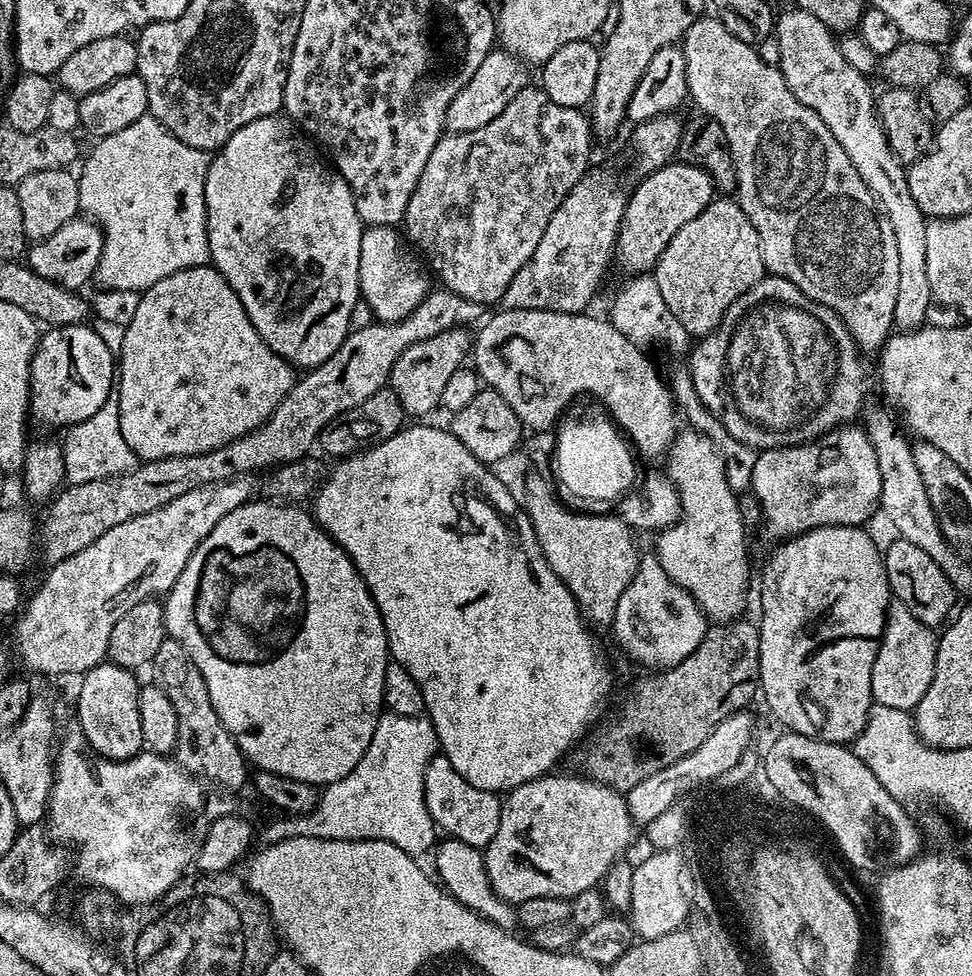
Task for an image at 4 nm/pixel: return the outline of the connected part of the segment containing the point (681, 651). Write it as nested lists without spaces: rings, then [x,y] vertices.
[[[644,554],[640,557],[640,565],[622,598],[618,602],[618,610],[614,614],[610,628],[616,631],[616,640],[637,660],[640,664],[649,664],[649,669],[663,670],[672,668],[675,664],[680,664],[688,655],[700,645],[700,639],[710,627],[699,606],[696,605],[696,599],[690,595],[682,586],[678,586],[662,570],[662,562],[654,554]]]

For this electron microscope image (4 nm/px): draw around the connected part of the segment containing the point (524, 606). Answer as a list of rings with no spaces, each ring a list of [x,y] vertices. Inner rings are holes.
[[[428,422],[413,424],[416,424],[413,428],[405,426],[382,443],[373,444],[354,456],[341,459],[337,463],[340,465],[333,472],[331,469],[316,489],[314,515],[320,527],[327,530],[338,546],[346,550],[358,574],[362,574],[382,614],[389,657],[403,666],[422,690],[424,710],[436,731],[439,751],[450,758],[450,766],[454,766],[454,770],[458,770],[458,774],[462,774],[470,786],[507,794],[526,782],[549,775],[555,769],[552,767],[589,735],[590,729],[601,719],[599,716],[604,708],[604,695],[612,688],[612,676],[596,649],[593,629],[581,614],[574,594],[570,594],[562,578],[550,570],[550,562],[546,562],[542,546],[538,546],[534,526],[525,514],[521,501],[517,497],[515,500],[511,490],[492,473],[495,471],[474,458],[474,454],[470,454],[470,450],[466,450],[466,446],[462,446],[462,442],[458,442],[458,438],[447,427],[431,428]]]

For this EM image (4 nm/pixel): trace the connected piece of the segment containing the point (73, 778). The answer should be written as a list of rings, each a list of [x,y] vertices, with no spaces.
[[[72,722],[59,737],[52,778],[46,831],[57,845],[72,848],[76,855],[76,876],[84,886],[110,892],[124,906],[151,906],[193,867],[193,853],[184,852],[185,838],[168,836],[168,833],[175,823],[185,819],[187,812],[196,812],[203,806],[205,785],[181,768],[175,759],[142,750],[129,760],[108,760],[90,747],[79,723]]]

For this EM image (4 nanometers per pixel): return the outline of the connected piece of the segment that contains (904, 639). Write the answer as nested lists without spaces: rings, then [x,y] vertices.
[[[893,599],[888,605],[888,620],[879,637],[880,649],[874,658],[872,671],[872,699],[882,706],[894,706],[894,710],[911,713],[922,702],[922,694],[930,690],[934,678],[937,633],[927,628],[902,602]]]

